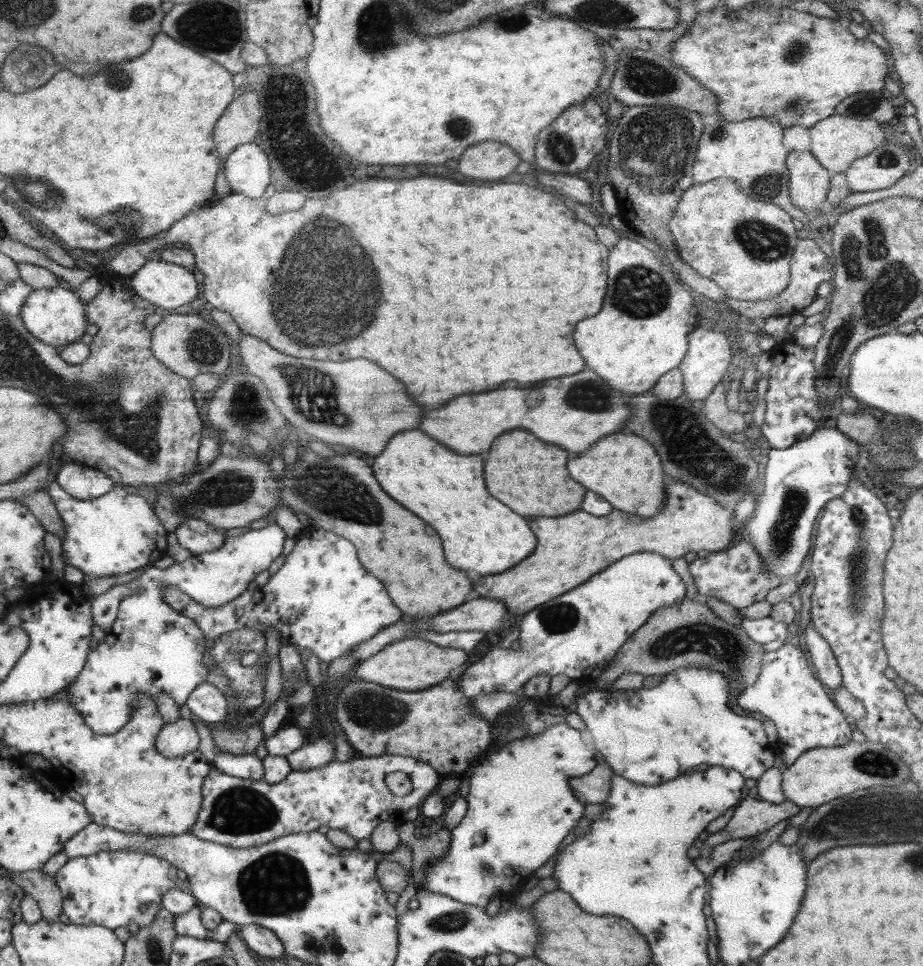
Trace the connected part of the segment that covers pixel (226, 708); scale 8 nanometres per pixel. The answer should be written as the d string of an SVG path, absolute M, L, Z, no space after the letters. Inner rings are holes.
M199 684L187 698L186 706L202 721L220 722L232 712L227 698L213 684Z

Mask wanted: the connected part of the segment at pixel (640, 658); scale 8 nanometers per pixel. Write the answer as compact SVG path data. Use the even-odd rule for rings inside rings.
M685 596L678 604L652 613L618 649L613 661L605 666L604 672L594 679L594 683L596 687L607 688L625 672L637 672L644 676L664 675L691 665L723 674L730 682L732 692L728 705L736 710L736 695L756 682L764 653L764 647L754 642L740 627L722 620L701 599L692 600Z

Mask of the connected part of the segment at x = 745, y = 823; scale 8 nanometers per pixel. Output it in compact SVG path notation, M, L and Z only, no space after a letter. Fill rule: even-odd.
M746 797L736 806L734 816L720 831L705 839L708 846L715 847L721 842L736 838L750 839L764 833L782 820L799 814L802 808L786 799L781 804L772 804L760 799Z

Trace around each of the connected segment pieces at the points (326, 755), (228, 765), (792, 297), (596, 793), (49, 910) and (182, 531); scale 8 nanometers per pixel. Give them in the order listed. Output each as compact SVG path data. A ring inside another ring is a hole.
M319 737L311 744L304 744L298 750L286 755L286 760L292 771L308 771L320 769L322 766L333 762L336 758L335 742L333 740Z
M216 750L213 766L228 776L260 781L264 779L262 760L255 753L234 755Z
M799 238L790 262L790 283L778 298L764 300L764 302L740 301L728 298L724 301L724 306L728 306L735 316L743 320L794 315L812 304L817 298L816 291L820 283L831 282L832 276L833 266L828 262L828 256L816 245L816 240Z
M597 764L588 775L570 778L568 783L582 805L603 804L610 794L612 774L610 765Z
M42 869L9 874L9 878L23 889L24 894L30 894L42 912L42 918L47 921L60 921L63 912L63 902L54 878L46 876Z
M188 517L174 529L174 534L182 548L193 555L199 555L220 550L220 546L224 546L226 536L218 533L216 529L205 520Z

